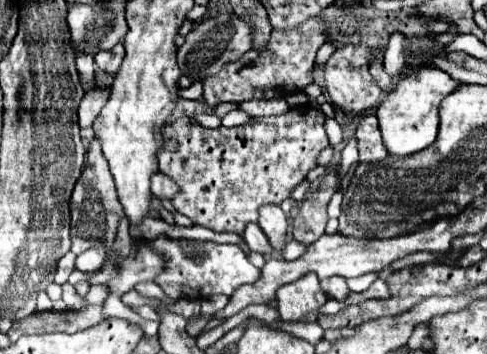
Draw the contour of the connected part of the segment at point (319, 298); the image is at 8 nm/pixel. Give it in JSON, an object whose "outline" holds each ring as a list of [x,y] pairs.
{"outline":[[[305,274],[303,278],[285,284],[277,290],[277,310],[281,314],[281,320],[295,322],[301,320],[305,314],[317,310],[327,302],[325,292],[319,286],[317,274]]]}

